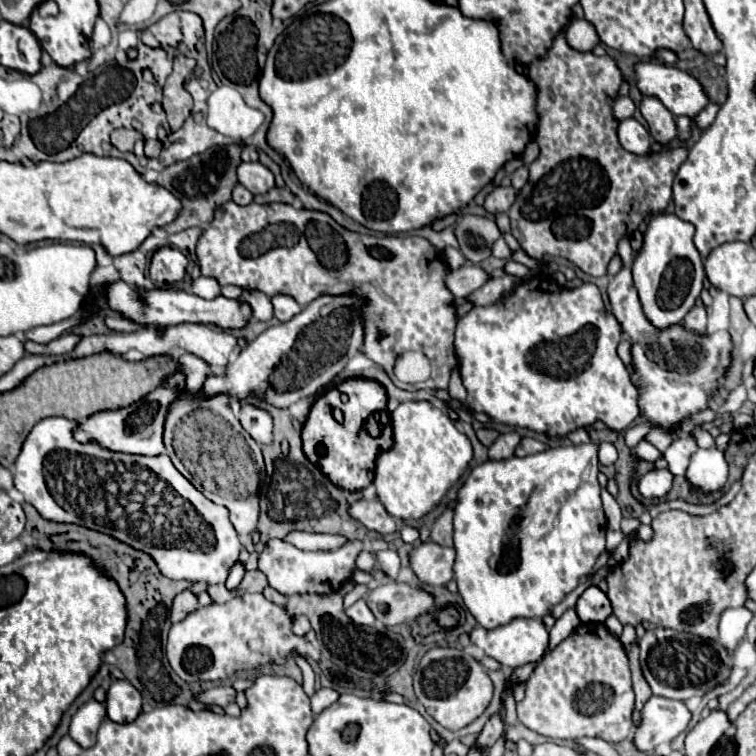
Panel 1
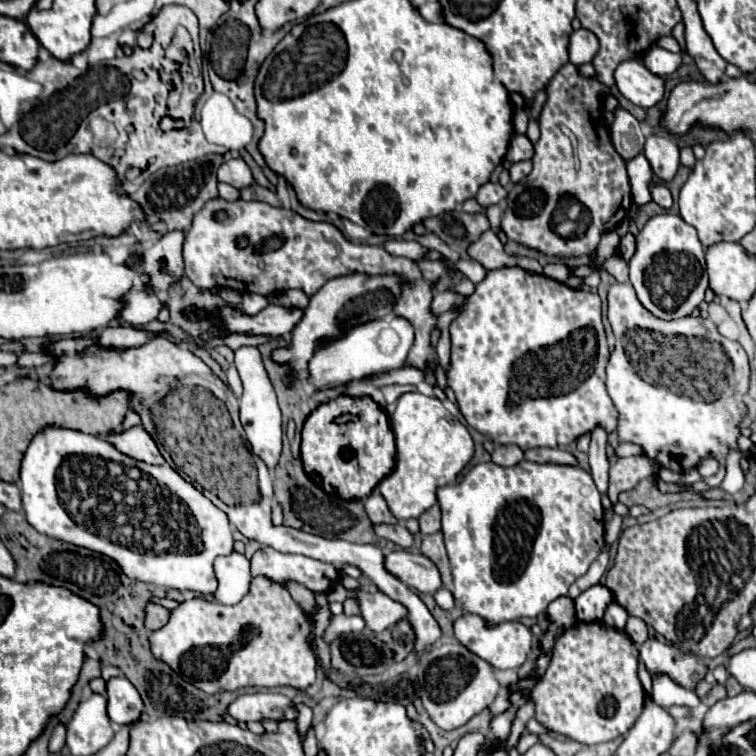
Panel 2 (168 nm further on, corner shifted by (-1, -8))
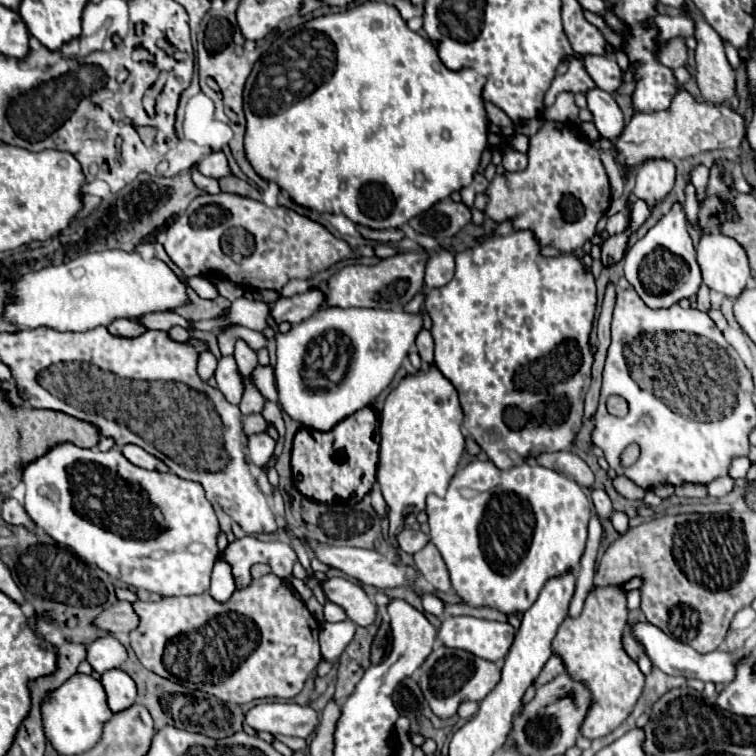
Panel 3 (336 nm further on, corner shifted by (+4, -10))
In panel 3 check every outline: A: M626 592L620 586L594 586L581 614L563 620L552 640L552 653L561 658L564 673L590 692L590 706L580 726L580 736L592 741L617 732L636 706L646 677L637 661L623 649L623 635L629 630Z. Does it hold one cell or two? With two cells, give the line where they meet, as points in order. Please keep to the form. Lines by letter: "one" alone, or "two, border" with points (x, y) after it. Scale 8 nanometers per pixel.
A: one

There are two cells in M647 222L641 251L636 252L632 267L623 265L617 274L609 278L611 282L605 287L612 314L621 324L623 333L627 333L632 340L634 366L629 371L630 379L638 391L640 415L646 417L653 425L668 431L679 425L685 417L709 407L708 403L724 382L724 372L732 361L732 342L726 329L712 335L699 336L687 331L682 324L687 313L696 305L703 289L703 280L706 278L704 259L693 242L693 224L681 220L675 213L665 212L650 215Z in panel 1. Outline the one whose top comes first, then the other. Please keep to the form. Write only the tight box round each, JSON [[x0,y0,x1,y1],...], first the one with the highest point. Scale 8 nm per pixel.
[[632,213,706,330],[605,265,732,431]]

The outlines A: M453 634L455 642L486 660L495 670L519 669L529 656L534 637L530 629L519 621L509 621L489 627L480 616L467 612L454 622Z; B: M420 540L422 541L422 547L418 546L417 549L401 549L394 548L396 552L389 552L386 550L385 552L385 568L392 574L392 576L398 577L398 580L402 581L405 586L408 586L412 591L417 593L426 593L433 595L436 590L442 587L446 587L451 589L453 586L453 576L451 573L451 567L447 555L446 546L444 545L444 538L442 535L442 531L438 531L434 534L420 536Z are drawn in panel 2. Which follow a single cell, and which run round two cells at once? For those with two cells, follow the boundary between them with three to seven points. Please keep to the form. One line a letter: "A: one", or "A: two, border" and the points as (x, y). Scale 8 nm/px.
A: one
B: two, border (416, 549), (435, 565), (443, 586)

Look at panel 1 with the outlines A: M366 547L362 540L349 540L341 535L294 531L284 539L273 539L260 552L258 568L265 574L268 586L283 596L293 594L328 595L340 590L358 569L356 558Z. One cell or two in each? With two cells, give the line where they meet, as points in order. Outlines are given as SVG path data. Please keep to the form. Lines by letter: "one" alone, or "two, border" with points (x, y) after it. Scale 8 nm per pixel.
A: two, border (283, 539), (305, 550), (323, 548), (332, 550), (346, 539)

